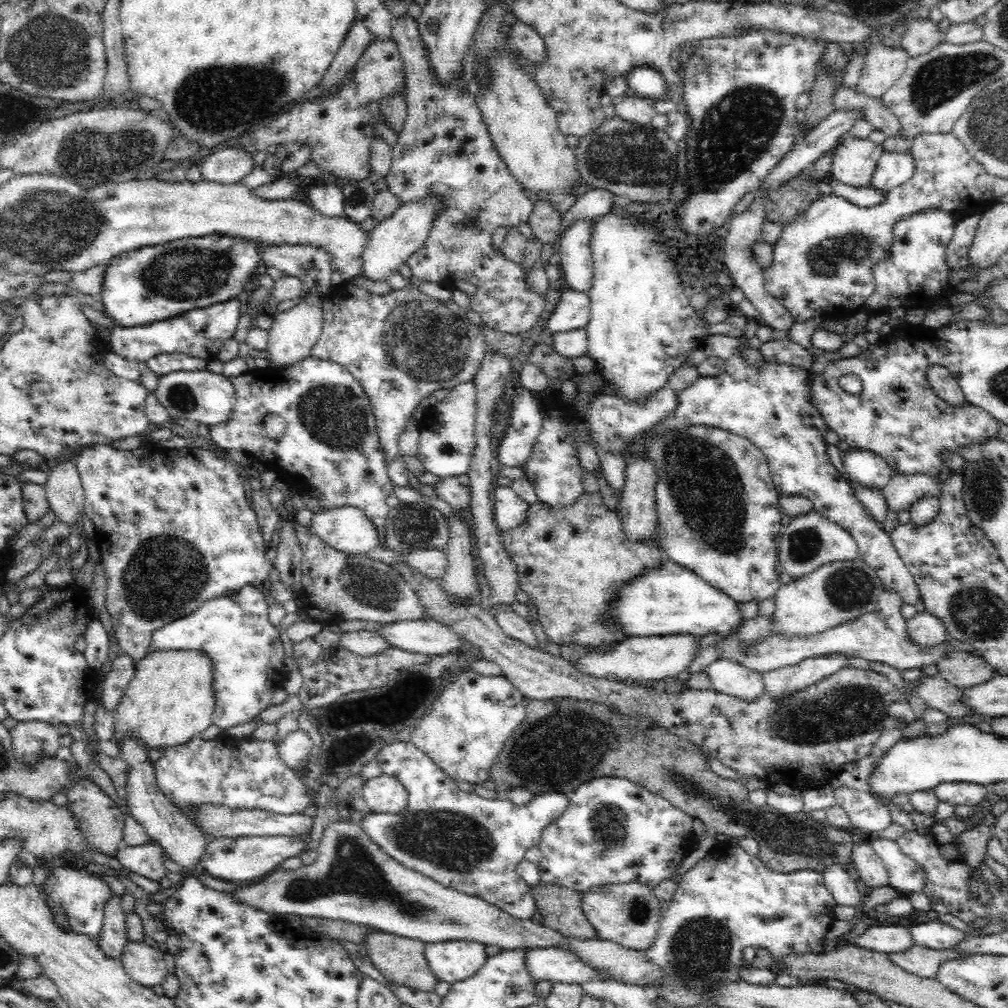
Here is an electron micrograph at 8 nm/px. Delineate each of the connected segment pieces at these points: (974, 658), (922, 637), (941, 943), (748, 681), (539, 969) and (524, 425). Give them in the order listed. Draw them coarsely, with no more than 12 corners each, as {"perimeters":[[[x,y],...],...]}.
{"perimeters":[[[962,650],[942,660],[944,680],[963,690],[984,684],[994,669]],[[925,611],[908,619],[908,633],[922,645],[944,641],[938,616]],[[941,920],[909,928],[914,945],[951,950],[968,936]],[[718,658],[701,671],[716,692],[751,701],[762,674]],[[560,949],[526,951],[524,971],[540,982],[611,979]],[[519,387],[498,460],[520,468],[541,427],[534,391]]]}

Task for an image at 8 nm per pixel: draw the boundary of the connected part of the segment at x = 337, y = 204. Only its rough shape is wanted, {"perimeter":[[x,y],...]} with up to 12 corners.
{"perimeter":[[318,182],[300,197],[326,216],[345,215],[338,185]]}

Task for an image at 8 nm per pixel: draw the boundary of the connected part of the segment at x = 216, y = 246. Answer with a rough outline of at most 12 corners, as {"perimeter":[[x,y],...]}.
{"perimeter":[[212,234],[123,252],[105,315],[131,327],[236,298],[266,244]]}

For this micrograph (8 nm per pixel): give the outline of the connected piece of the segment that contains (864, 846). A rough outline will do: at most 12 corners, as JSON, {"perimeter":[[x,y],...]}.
{"perimeter":[[860,838],[851,870],[870,890],[889,886],[882,860]]}

